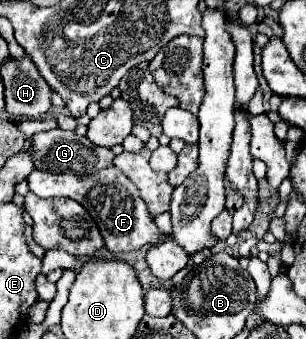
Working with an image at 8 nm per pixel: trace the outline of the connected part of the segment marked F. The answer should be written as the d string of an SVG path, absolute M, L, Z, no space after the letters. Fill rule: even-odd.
M115 166L105 168L99 172L99 180L95 178L79 178L79 176L69 176L69 174L49 174L49 172L39 172L33 170L27 176L29 190L37 194L39 198L51 198L51 196L65 196L73 198L83 208L93 216L93 220L99 224L99 230L103 234L107 250L113 254L119 252L129 252L137 250L145 244L157 244L163 240L163 234L159 232L157 224L147 212L145 202L141 200L135 184Z

